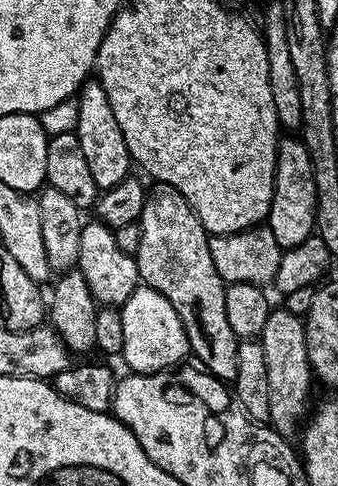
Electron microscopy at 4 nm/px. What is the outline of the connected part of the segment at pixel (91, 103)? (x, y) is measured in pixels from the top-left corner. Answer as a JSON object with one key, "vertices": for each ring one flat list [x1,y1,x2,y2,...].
{"vertices":[[89,79,81,86,75,100,79,107,75,132,98,190,119,187,119,183,130,176,132,169,129,168,134,168,135,162,129,155,127,139,123,139,123,130,115,119,115,111,111,111,111,99,107,99,107,91,103,91,100,80]]}

